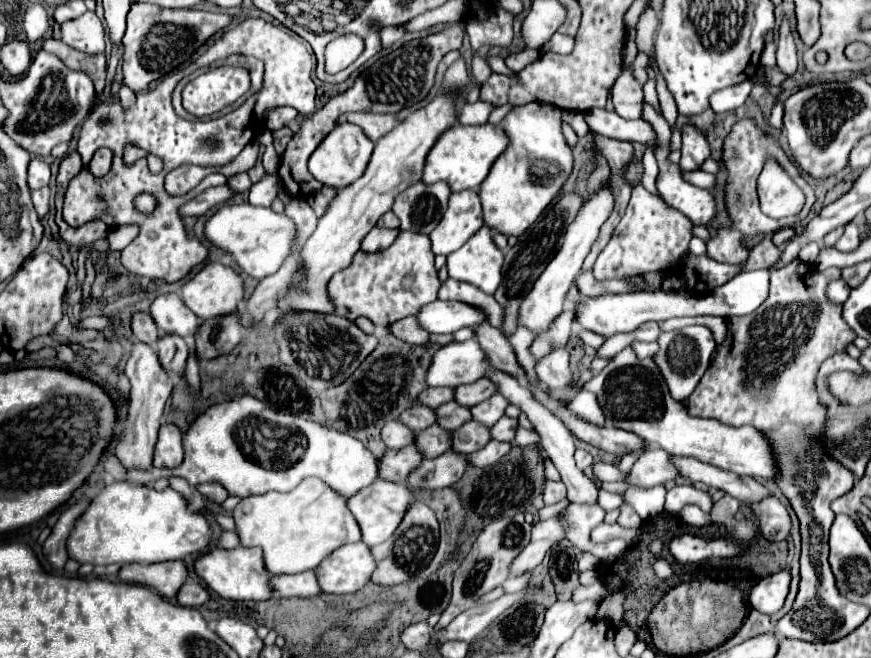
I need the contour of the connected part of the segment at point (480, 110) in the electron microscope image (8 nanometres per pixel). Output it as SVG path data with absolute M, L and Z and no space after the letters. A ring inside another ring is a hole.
M474 102L474 104L466 104L462 106L460 114L458 114L458 124L486 124L490 112L492 112L492 104L486 102Z

